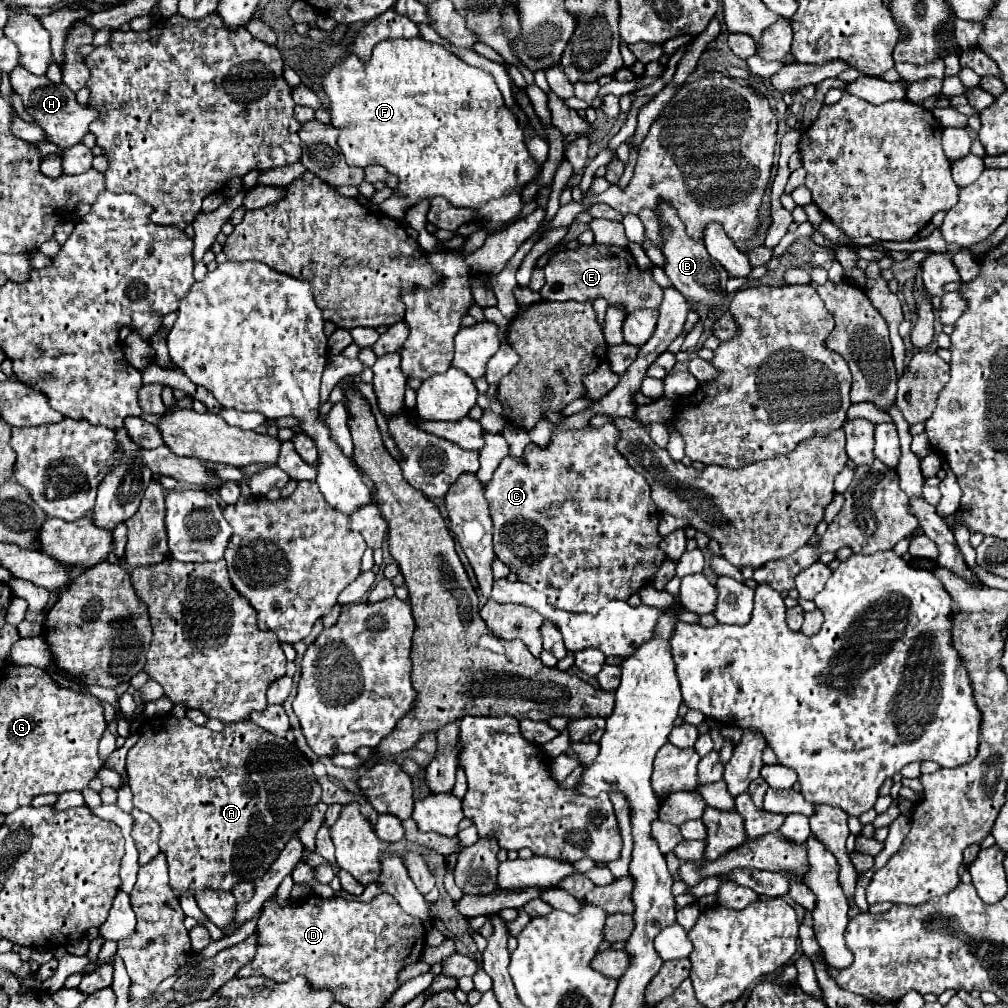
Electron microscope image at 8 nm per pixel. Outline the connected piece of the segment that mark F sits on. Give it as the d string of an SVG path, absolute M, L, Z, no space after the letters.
M397 38L397 40L383 40L377 44L377 48L373 48L373 56L369 62L359 62L357 56L345 56L343 62L335 64L327 74L325 74L325 80L323 80L323 88L325 88L325 94L329 96L331 100L331 124L335 128L341 130L339 134L339 148L345 156L345 160L349 162L349 166L369 166L369 164L379 164L383 168L387 168L389 174L395 174L399 178L399 184L397 188L393 190L389 202L385 200L379 210L397 220L397 222L403 222L405 218L405 212L415 206L417 202L425 200L425 198L435 198L435 196L443 196L445 200L449 200L453 206L457 208L471 208L475 212L475 218L481 222L483 228L491 230L491 232L499 232L499 230L505 230L509 224L515 222L515 218L519 218L521 214L521 206L523 206L523 200L521 200L521 192L523 188L533 182L541 170L541 166L535 162L535 158L529 154L527 146L525 146L525 140L523 140L523 130L519 128L517 124L517 118L513 116L513 112L505 106L503 102L503 96L495 84L495 78L481 70L481 68L475 68L475 66L469 66L465 64L461 58L457 58L455 54L447 52L443 46L439 44L433 44L433 42L427 42L423 38Z

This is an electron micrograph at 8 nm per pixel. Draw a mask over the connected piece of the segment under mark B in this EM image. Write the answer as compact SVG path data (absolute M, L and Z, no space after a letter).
M661 202L657 206L657 218L659 218L659 234L663 238L663 246L661 252L665 256L665 274L671 280L671 284L689 300L689 302L701 302L711 306L711 310L715 310L717 306L721 306L727 300L725 294L725 284L727 284L727 272L721 272L721 264L717 264L717 260L713 260L709 256L709 252L705 252L705 244L699 240L693 240L691 236L687 236L685 224L679 220L677 210L671 204Z

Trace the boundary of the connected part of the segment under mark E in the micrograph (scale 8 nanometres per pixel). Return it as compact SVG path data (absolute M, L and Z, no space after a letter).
M579 246L575 250L561 250L549 256L545 266L543 300L597 300L605 298L607 304L621 304L625 312L637 308L659 308L663 300L663 288L653 282L651 270L639 270L633 254L619 246Z

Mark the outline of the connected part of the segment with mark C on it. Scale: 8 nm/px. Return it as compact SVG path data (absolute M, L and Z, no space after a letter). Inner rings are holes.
M605 424L597 430L593 428L581 428L581 430L567 430L567 432L555 432L547 448L539 448L537 444L529 444L525 448L523 460L515 460L507 456L499 468L493 474L493 480L485 488L485 498L489 502L489 512L493 518L493 544L495 544L495 554L497 558L511 568L511 572L525 584L529 584L535 590L541 590L547 594L549 604L555 608L561 608L565 612L587 612L587 614L597 614L609 600L627 600L631 594L639 592L643 586L651 584L653 576L657 574L659 566L665 560L665 554L659 548L661 536L657 532L659 518L657 516L657 506L651 500L649 484L641 474L637 474L627 460L617 452L615 442L619 438L619 430L613 424Z

